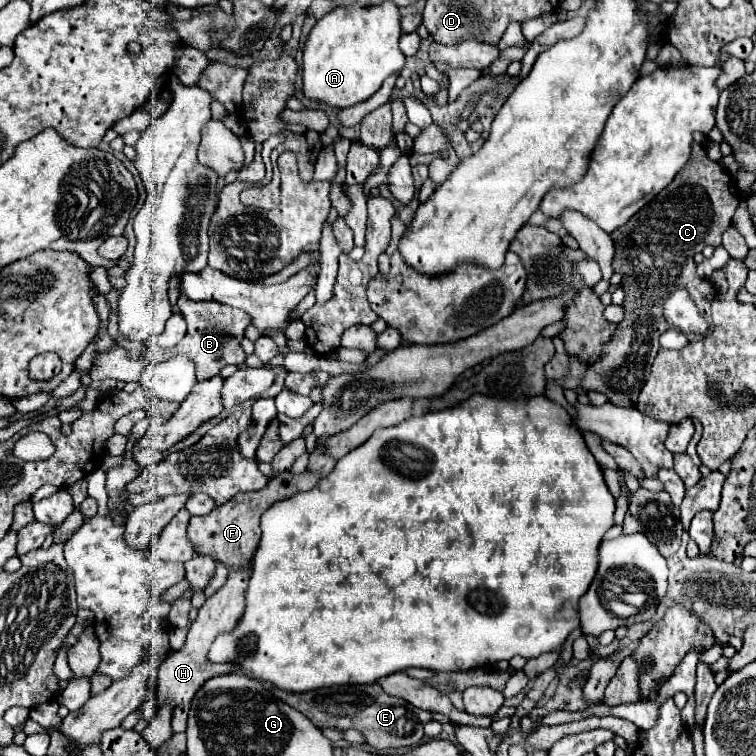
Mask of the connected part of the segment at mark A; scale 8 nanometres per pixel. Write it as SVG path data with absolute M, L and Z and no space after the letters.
M392 1L370 7L358 3L354 7L336 7L318 19L304 45L304 95L340 109L352 107L374 95L390 75L400 73L406 65L406 57L398 47L402 35L400 21L400 9Z

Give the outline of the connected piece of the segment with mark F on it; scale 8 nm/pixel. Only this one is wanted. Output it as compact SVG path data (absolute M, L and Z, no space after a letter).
M284 471L276 477L272 477L262 491L234 495L234 499L214 507L212 513L202 515L202 517L192 517L190 525L188 525L188 537L196 545L196 553L208 553L216 561L226 563L228 567L246 565L252 559L252 555L258 547L258 541L260 541L262 513L276 501L282 501L282 499L286 499L294 493L300 493L300 491L312 489L318 481L320 481L320 475L312 473L312 471L304 471L298 475L294 475L292 471Z

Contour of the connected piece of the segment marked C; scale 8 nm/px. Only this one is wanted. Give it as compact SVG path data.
M694 143L690 163L686 163L674 181L624 223L622 229L610 233L616 245L612 269L622 275L622 289L626 293L624 319L618 323L614 337L604 343L602 355L586 367L580 379L584 391L606 393L608 401L620 407L636 405L640 389L650 375L652 361L660 349L658 337L672 329L664 321L662 305L674 289L684 287L700 315L710 321L710 303L716 297L716 289L710 281L698 279L692 257L706 245L720 245L722 231L732 223L738 203L732 177L720 167L720 163L706 157L702 145Z

